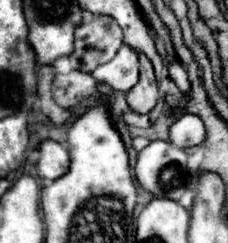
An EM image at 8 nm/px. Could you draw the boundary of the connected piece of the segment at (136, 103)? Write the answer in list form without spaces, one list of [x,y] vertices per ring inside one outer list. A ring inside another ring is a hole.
[[[141,54],[139,62],[141,62],[141,78],[129,90],[127,102],[129,102],[129,106],[135,112],[145,114],[145,112],[153,110],[153,106],[157,104],[157,100],[159,100],[159,86],[157,86],[157,80],[155,80],[155,72],[153,72],[151,60]]]

